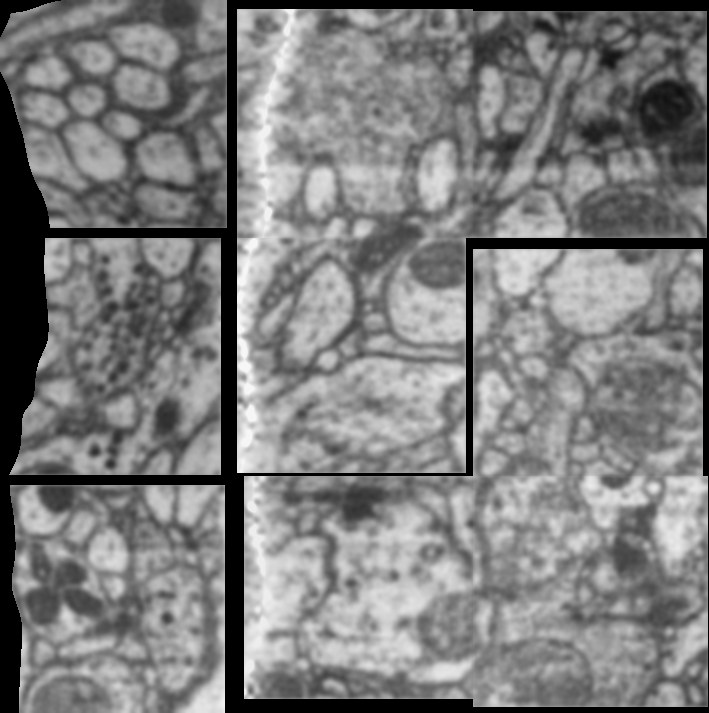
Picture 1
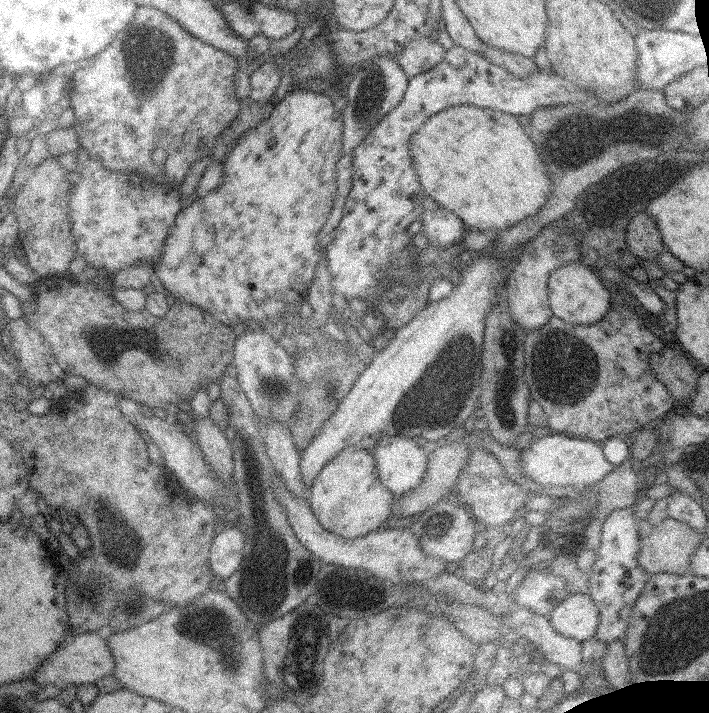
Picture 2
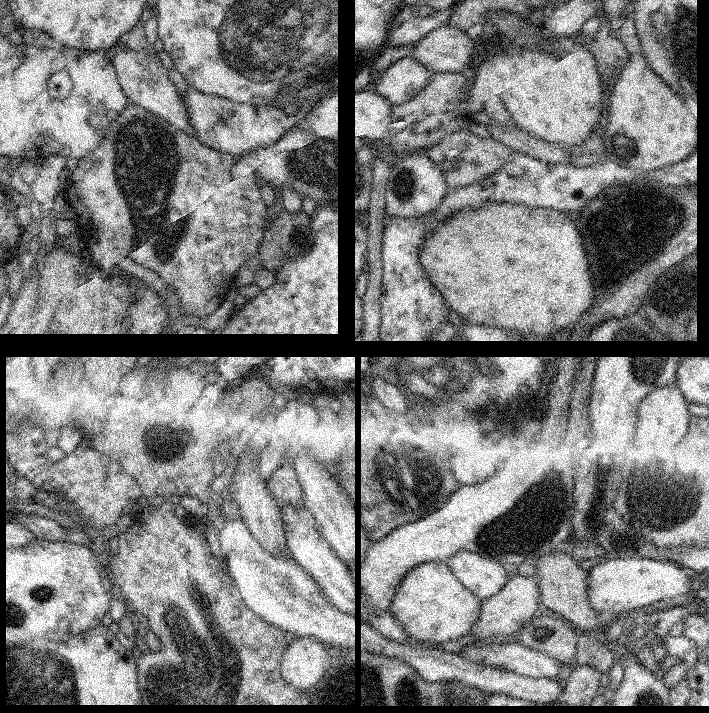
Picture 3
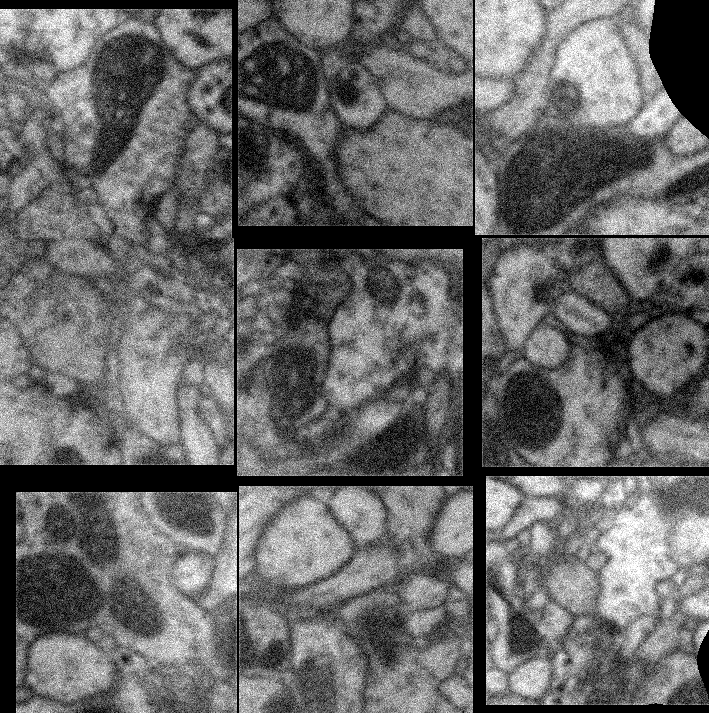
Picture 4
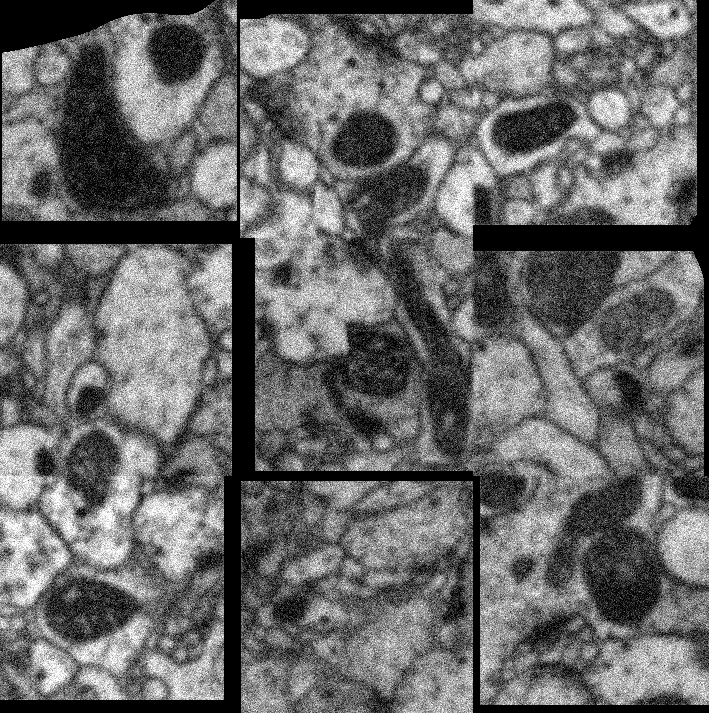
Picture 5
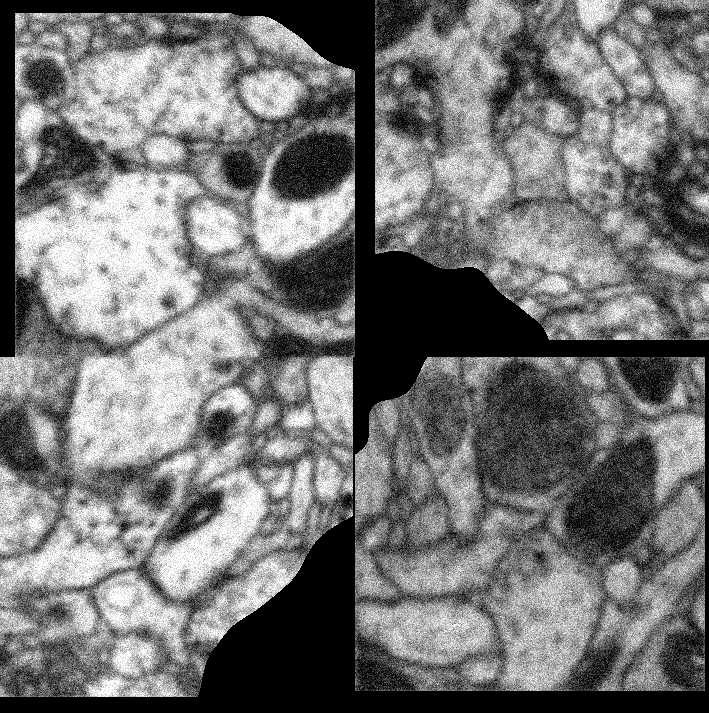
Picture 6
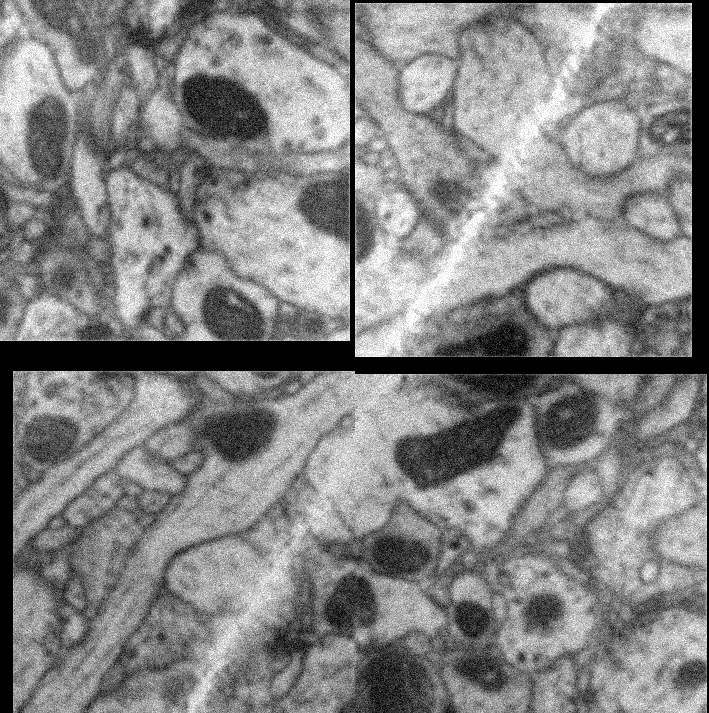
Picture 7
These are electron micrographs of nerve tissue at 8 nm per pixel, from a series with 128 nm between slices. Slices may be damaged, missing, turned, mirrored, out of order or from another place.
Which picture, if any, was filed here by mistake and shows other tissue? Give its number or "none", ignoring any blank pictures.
1

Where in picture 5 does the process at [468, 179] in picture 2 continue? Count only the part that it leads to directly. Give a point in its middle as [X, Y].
[152, 340]

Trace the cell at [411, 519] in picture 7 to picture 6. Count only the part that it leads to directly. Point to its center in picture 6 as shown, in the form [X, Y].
[675, 525]

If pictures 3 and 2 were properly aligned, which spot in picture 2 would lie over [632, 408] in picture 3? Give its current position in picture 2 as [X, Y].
[549, 286]

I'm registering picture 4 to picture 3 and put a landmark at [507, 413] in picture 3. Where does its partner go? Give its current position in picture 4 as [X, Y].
[401, 338]

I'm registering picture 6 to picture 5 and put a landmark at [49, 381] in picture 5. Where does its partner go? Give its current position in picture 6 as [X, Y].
[261, 414]

